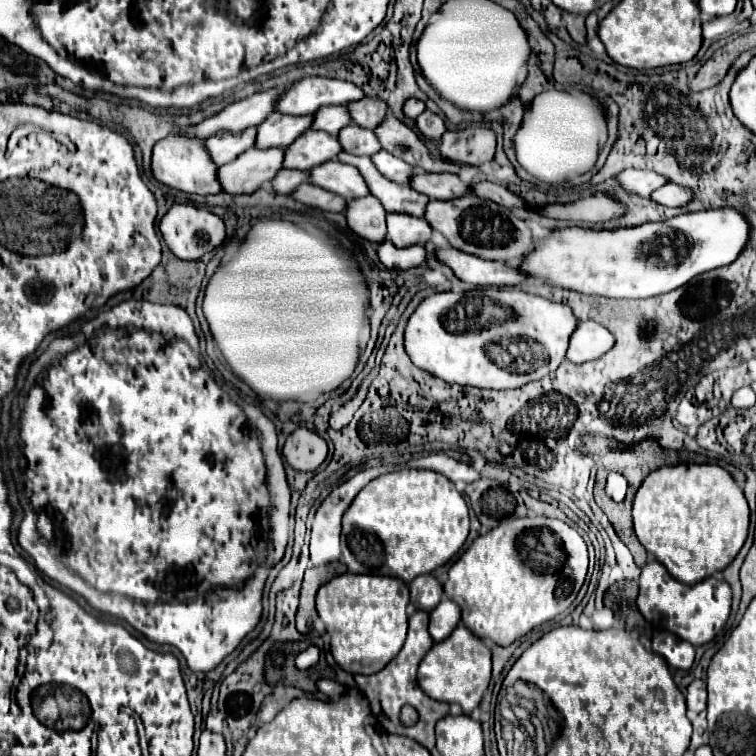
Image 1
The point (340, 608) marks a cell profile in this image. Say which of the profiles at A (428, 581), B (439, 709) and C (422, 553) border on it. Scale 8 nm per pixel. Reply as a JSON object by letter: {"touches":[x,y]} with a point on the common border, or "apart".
{"A":{"touches":[409,595]},"B":{"touches":[395,656]},"C":{"touches":[377,574]}}

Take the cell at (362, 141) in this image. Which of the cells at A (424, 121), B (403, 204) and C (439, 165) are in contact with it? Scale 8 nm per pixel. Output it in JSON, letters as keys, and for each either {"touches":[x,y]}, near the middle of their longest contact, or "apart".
{"A":"apart","B":{"touches":[356,154]},"C":{"touches":[377,139]}}

